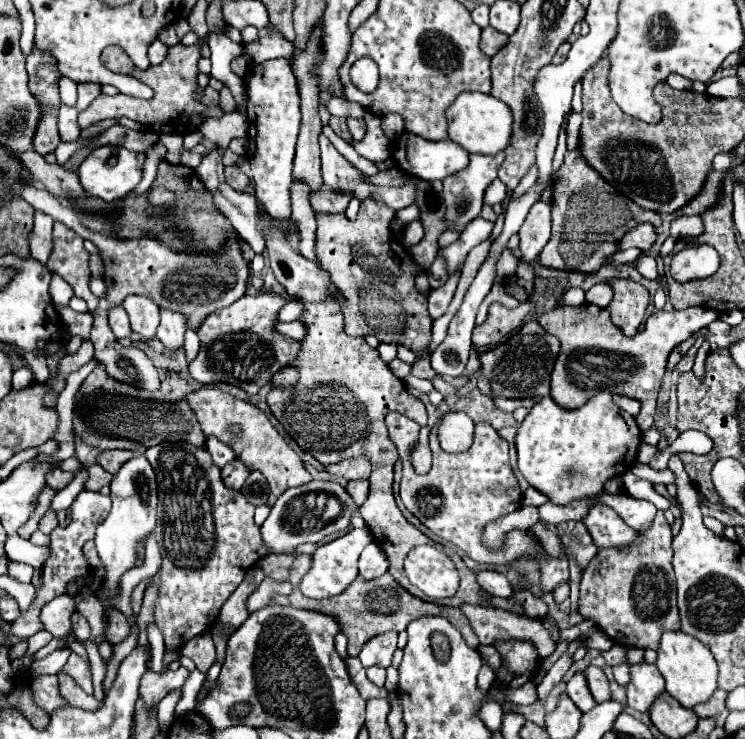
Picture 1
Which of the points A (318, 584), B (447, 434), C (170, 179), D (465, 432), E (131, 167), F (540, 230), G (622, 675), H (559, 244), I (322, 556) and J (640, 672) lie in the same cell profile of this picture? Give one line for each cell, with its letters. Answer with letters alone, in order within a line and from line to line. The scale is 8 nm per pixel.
A I
B D
C
E
F
G
H
J

